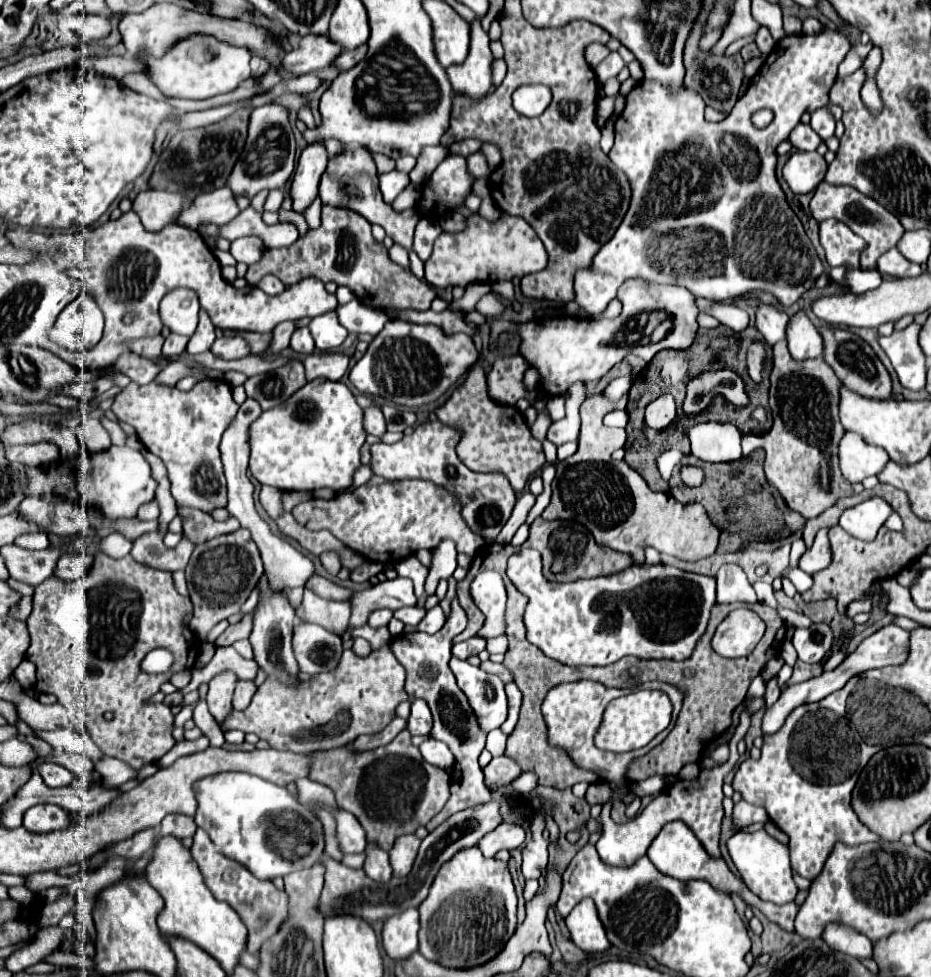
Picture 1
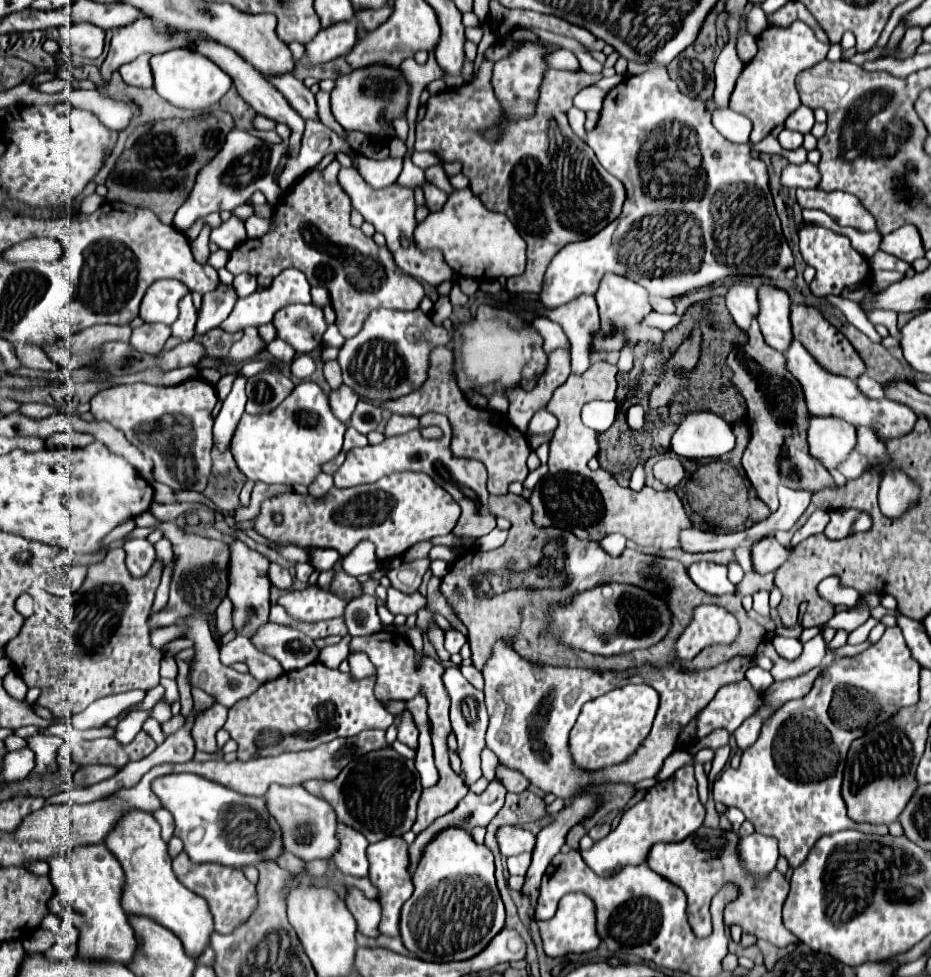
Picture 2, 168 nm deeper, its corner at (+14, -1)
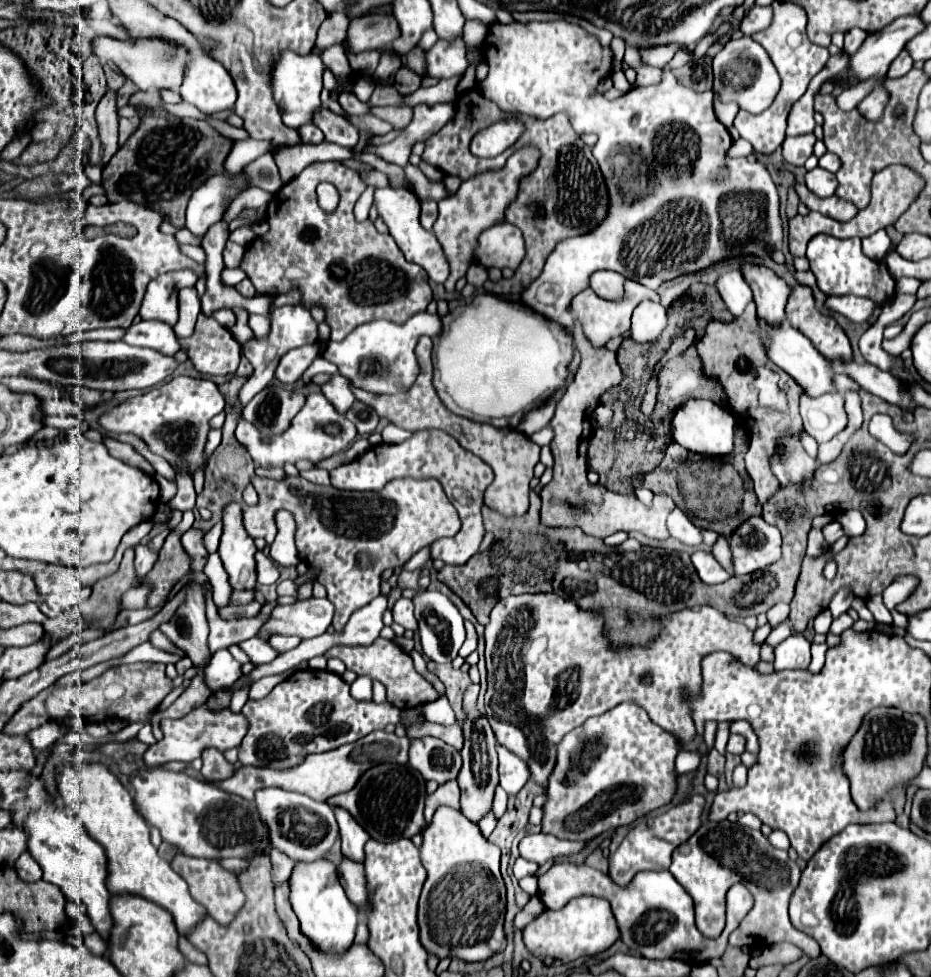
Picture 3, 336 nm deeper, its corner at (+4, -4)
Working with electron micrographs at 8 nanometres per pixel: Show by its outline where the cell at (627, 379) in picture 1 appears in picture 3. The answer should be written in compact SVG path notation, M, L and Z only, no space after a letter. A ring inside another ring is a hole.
M640 301L632 313L632 329L630 337L638 343L648 343L660 337L666 327L666 309L654 301Z

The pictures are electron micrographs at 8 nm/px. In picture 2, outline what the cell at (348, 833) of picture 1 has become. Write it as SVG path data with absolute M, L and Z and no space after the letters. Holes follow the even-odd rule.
M280 784L270 786L270 790L266 792L266 800L272 816L276 816L276 820L280 820L280 828L284 828L284 848L288 848L288 852L300 856L306 862L316 858L334 858L340 846L336 838L338 822L334 808L326 800L312 796L302 786Z

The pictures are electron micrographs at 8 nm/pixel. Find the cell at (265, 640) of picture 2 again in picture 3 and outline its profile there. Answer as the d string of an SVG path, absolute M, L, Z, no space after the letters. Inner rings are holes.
M252 637L252 639L246 639L242 643L238 643L238 647L248 655L250 663L254 665L264 665L264 663L270 663L272 659L276 659L276 651L268 645L268 641L262 641L260 637Z

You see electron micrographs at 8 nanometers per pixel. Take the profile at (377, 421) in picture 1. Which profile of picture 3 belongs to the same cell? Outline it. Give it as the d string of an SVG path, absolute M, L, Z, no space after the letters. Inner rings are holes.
M332 375L328 383L320 385L322 395L336 407L338 413L346 413L348 407L356 401L356 397L350 391L350 383L342 375Z

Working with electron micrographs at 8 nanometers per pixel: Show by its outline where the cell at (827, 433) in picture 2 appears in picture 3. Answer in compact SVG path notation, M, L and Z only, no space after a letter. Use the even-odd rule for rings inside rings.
M802 391L800 395L800 415L804 429L818 441L828 441L838 431L846 427L844 397L842 393L824 393L820 397L810 397Z

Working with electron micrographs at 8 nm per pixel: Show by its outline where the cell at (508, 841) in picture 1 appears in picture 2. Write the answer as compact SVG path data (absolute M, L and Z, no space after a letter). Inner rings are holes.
M502 826L496 832L496 842L498 842L502 856L514 856L522 852L532 852L536 838L532 832L520 826Z

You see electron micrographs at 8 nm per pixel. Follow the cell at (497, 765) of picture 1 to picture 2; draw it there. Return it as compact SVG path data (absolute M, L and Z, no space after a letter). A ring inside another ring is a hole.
M452 664L444 668L442 674L446 692L450 696L450 722L452 722L452 730L458 738L458 748L460 748L460 760L462 760L462 770L464 770L464 780L470 786L472 782L476 782L482 776L482 768L480 768L480 752L486 746L484 742L484 734L488 728L488 710L484 704L484 692L474 688L464 676L462 672Z

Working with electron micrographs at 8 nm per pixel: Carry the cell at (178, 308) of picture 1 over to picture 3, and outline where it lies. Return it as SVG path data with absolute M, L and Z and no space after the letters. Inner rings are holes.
M178 269L154 279L144 293L140 317L142 319L158 319L168 325L178 321L178 289L194 287L196 273L192 269Z

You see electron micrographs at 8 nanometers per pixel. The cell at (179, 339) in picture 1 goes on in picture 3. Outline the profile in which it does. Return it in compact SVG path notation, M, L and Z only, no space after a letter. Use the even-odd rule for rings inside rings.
M138 321L132 323L124 337L124 343L134 347L150 347L160 351L162 355L174 355L178 347L178 337L174 335L174 329L162 321Z

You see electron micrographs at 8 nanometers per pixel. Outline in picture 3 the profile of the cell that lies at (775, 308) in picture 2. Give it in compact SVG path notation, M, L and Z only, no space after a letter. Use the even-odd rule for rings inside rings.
M742 263L744 281L750 285L758 315L770 323L784 323L784 307L790 295L790 287L782 277L764 265Z

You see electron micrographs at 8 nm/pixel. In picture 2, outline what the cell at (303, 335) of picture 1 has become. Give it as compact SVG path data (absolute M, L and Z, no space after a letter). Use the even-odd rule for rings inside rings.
M276 338L276 340L272 340L272 342L268 344L268 352L270 352L278 362L292 362L292 360L296 358L296 350L294 350L288 342L284 342L284 340L280 340L280 338Z

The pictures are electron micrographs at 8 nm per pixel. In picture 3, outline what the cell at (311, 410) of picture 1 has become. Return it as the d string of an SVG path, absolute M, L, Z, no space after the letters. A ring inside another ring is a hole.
M312 393L312 395L308 395L306 405L300 409L300 413L292 419L292 425L286 429L286 433L274 437L270 443L262 443L258 429L254 429L244 419L238 419L236 439L246 445L246 449L250 451L256 465L282 467L284 463L296 463L302 459L306 459L310 463L318 463L326 457L332 457L340 451L344 451L356 439L356 427L342 413L338 413L322 393Z

